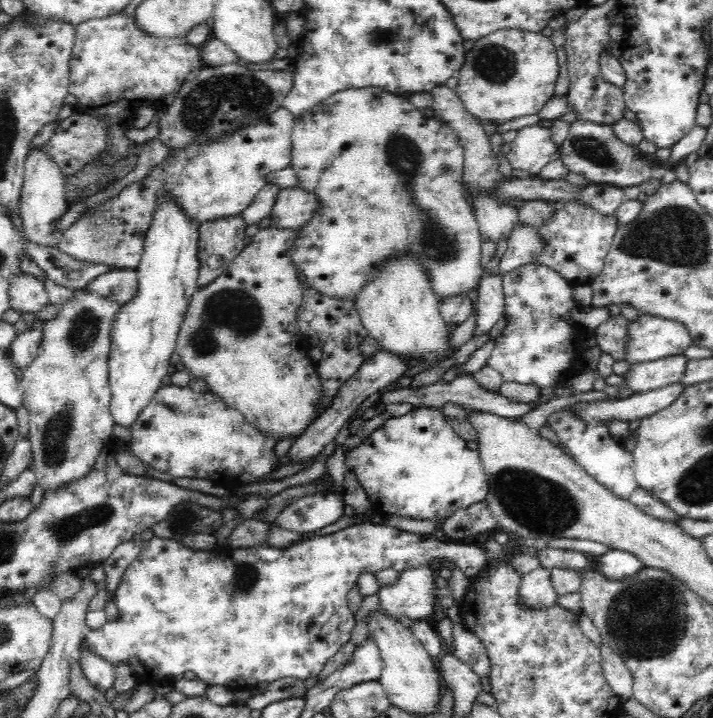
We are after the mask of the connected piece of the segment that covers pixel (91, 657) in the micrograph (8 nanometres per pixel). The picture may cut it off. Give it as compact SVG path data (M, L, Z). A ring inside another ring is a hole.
M85 639L80 640L80 644L77 647L78 653L78 663L80 663L80 669L84 673L84 676L88 678L91 684L98 690L100 693L105 693L110 687L113 686L114 682L114 669L113 665L110 664L105 658L102 658L99 654L96 654L89 646L87 646L87 641Z

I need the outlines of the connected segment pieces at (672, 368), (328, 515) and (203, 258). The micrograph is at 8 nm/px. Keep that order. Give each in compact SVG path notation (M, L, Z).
M677 355L646 360L646 362L634 362L629 364L628 370L623 374L622 385L630 389L631 394L670 386L682 378L686 360L683 355Z
M334 492L314 493L284 506L273 524L294 533L312 532L341 518L344 505L343 497Z
M241 216L206 222L198 228L198 278L196 287L203 289L217 279L232 260L242 252L246 223Z

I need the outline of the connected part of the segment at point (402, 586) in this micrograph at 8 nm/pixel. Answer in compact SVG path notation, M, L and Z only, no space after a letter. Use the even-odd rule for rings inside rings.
M425 565L400 573L398 582L392 586L381 586L378 614L386 614L391 620L400 622L402 617L413 621L428 620L434 616L434 607L439 602L438 588L434 583L433 568Z

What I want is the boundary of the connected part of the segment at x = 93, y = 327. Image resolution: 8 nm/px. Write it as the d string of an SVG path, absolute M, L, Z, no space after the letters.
M84 289L75 290L75 297L61 309L56 318L45 321L43 339L38 355L23 368L19 380L23 390L23 406L29 414L29 436L32 460L30 469L34 471L37 483L44 488L62 488L70 480L78 480L94 466L98 452L113 438L115 422L109 409L111 392L109 387L109 368L107 360L110 351L110 328L120 305L106 300L100 295L86 293Z

